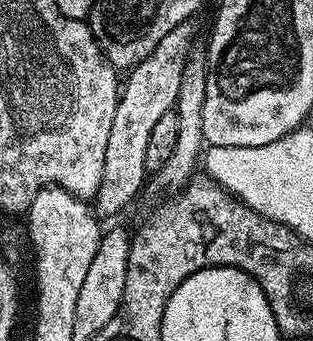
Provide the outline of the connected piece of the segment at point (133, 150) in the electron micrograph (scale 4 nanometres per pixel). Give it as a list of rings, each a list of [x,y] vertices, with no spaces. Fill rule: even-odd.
[[[189,20],[170,28],[166,36],[138,65],[127,71],[122,82],[120,99],[116,101],[114,124],[110,124],[110,141],[106,144],[106,164],[102,172],[102,184],[94,199],[94,206],[101,215],[120,214],[145,189],[149,170],[146,168],[146,144],[154,124],[162,120],[175,107],[178,100],[178,84],[182,84],[182,70],[192,51],[196,38],[195,21]]]

